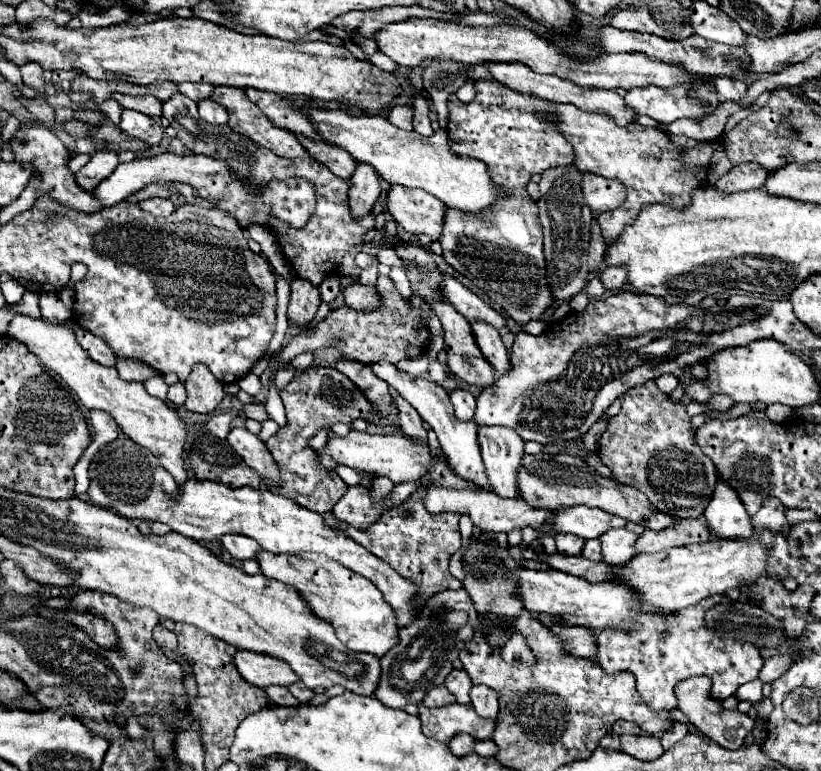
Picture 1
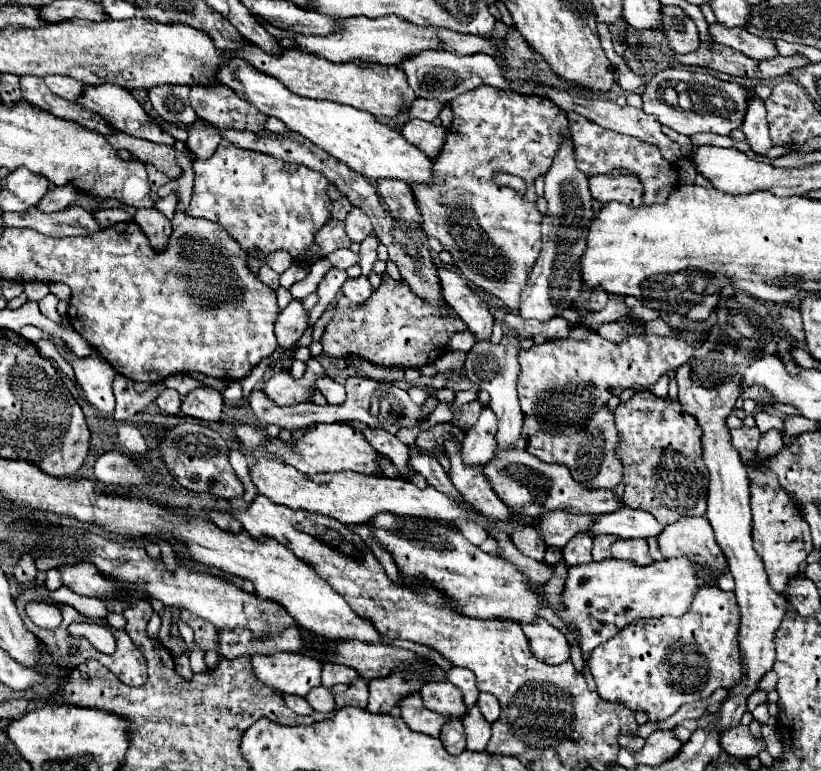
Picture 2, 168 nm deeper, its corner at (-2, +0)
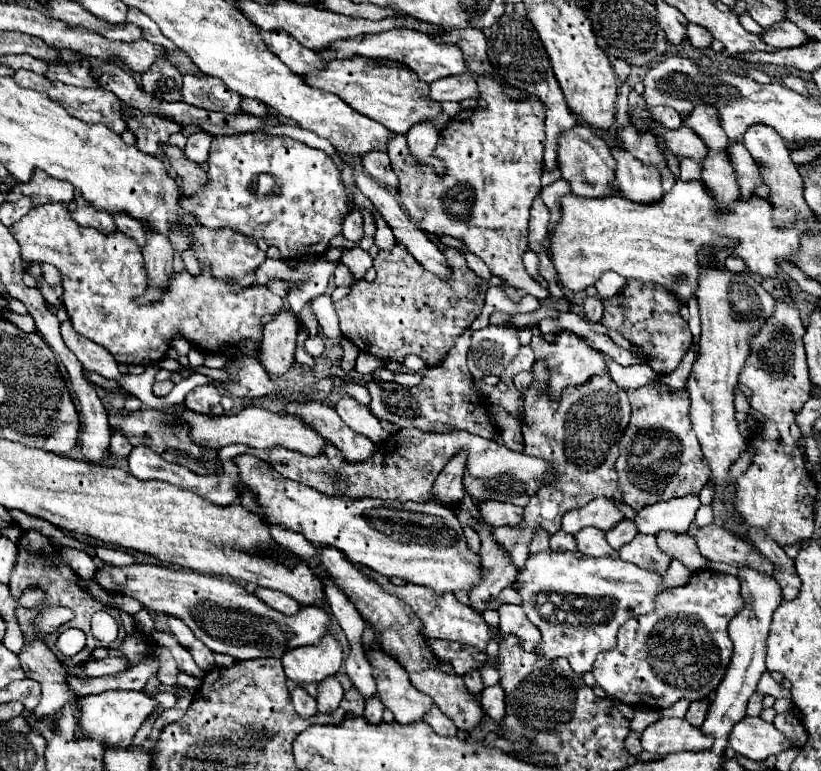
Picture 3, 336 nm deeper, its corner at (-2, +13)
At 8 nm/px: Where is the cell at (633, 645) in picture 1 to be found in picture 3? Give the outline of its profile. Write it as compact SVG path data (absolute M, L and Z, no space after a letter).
M701 570L693 574L685 586L663 590L655 600L655 610L651 614L635 616L627 620L619 628L617 648L607 654L599 654L599 658L595 660L593 676L609 696L615 696L623 704L631 704L631 706L647 704L647 706L667 708L683 698L691 702L703 700L717 690L731 662L733 642L727 634L727 626L741 608L743 608L741 586L735 576Z

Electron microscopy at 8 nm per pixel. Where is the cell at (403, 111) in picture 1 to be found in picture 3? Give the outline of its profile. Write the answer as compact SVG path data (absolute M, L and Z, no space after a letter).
M465 72L455 78L441 78L431 84L431 98L437 102L463 102L467 98L479 98L475 74Z

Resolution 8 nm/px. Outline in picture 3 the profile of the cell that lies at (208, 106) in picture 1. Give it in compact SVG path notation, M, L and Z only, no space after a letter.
M197 132L193 136L187 138L187 146L185 146L185 156L197 164L207 162L207 154L209 154L209 144L211 144L211 134L207 132Z

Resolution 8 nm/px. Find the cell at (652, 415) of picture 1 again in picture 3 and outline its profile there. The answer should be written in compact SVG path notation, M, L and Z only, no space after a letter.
M641 386L627 390L631 398L631 422L619 442L619 458L615 470L619 474L619 488L625 504L635 512L673 496L699 494L709 476L709 466L701 454L701 446L695 438L687 398L687 390L657 390Z

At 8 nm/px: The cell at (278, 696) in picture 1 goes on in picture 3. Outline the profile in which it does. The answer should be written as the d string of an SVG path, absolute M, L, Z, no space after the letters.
M299 686L291 692L291 698L293 698L293 706L295 706L295 712L303 718L311 718L315 712L317 712L317 704L315 704L315 698L311 698L309 694L303 694L303 690L299 690Z

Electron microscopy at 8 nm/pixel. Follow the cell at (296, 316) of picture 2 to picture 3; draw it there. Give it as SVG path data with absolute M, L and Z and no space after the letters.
M289 310L281 312L273 322L269 322L263 328L259 358L267 374L271 374L271 378L283 376L293 364L297 332L299 332L299 322Z

